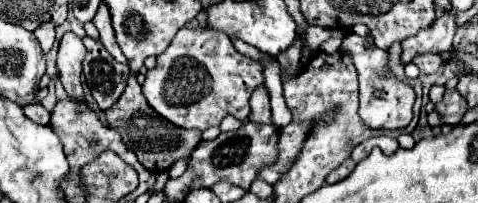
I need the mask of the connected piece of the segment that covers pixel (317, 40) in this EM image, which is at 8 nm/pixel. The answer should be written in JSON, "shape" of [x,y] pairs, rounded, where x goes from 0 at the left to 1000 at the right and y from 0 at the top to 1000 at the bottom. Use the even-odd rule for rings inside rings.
{"shape":[[[642,118],[638,138],[638,197],[642,197],[642,236],[646,246],[667,246],[667,227],[701,177],[701,187],[722,187],[722,148],[688,148],[688,138],[667,138],[667,128],[655,128],[655,118]]]}

